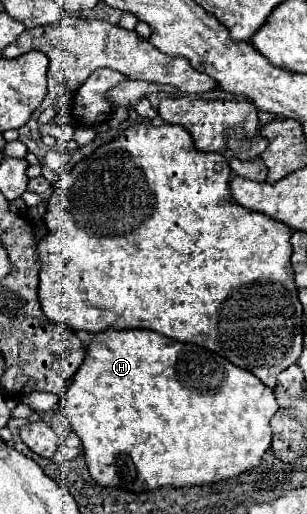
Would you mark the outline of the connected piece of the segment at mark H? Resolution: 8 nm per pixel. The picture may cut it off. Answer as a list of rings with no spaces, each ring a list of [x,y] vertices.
[[[106,329],[102,333],[96,333],[94,339],[90,341],[90,345],[86,347],[86,357],[84,357],[82,365],[78,367],[78,371],[74,373],[74,381],[72,381],[72,385],[68,387],[68,391],[61,399],[61,404],[66,421],[70,423],[72,431],[82,441],[86,465],[88,465],[88,471],[90,471],[92,479],[98,485],[122,487],[126,491],[152,491],[152,489],[166,487],[166,485],[184,487],[184,485],[214,483],[214,481],[230,479],[230,477],[238,475],[240,471],[252,469],[254,465],[260,463],[264,451],[271,446],[270,419],[278,411],[274,391],[270,387],[266,387],[250,371],[244,371],[244,369],[232,365],[230,361],[226,361],[218,353],[212,353],[212,351],[208,351],[204,347],[198,347],[198,345],[192,347],[192,345],[186,345],[186,343],[178,343],[174,339],[168,339],[168,337],[164,337],[164,335],[156,333],[156,331],[148,331],[148,329],[124,329],[124,331]]]

